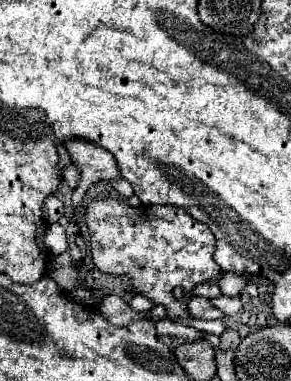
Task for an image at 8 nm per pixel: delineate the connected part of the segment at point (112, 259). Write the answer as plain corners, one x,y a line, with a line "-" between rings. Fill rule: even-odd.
116,193
106,197
94,197
86,203
84,227
90,237
94,265
112,275
126,275
136,293
150,299
154,305
166,309
166,317
176,321
190,317
188,303
192,291
200,283
216,281
220,267
214,263
216,239
212,231
192,219
184,207
130,207
-
182,287
184,297
176,299
172,289

